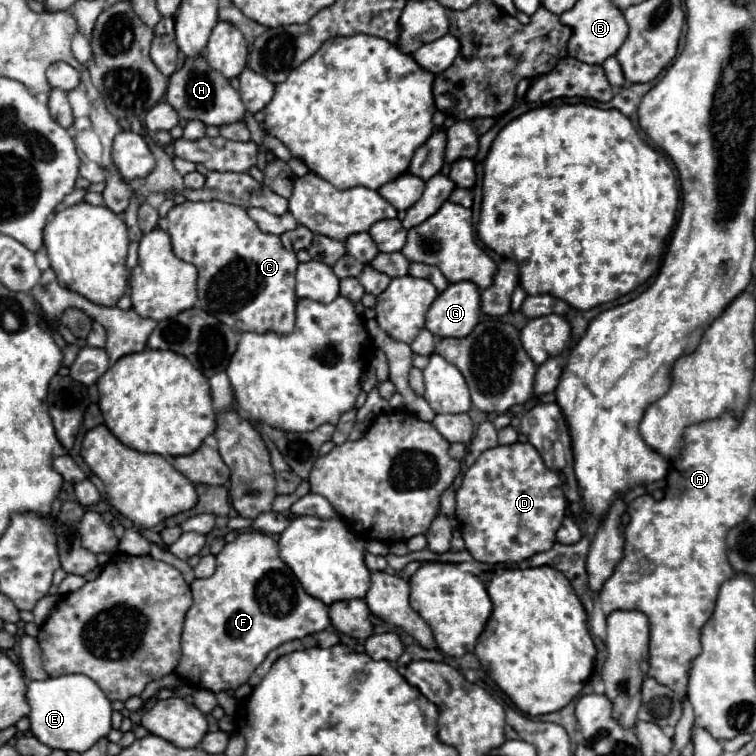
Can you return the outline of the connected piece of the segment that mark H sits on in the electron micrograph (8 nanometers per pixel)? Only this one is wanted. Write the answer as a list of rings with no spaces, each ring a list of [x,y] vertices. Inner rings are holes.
[[[204,55],[196,59],[186,59],[184,67],[170,77],[166,101],[176,109],[180,119],[186,119],[186,121],[198,119],[204,125],[222,127],[222,125],[232,125],[232,123],[244,123],[244,115],[246,115],[246,109],[240,101],[238,91],[234,91],[228,79],[222,77],[216,69],[212,69],[206,63]]]

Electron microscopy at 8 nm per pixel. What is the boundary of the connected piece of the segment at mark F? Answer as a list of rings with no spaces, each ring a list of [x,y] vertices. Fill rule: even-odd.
[[[260,531],[240,533],[232,543],[226,543],[216,555],[216,573],[208,579],[196,579],[190,587],[194,603],[186,613],[182,631],[182,659],[174,673],[184,683],[198,689],[208,689],[212,693],[244,685],[272,649],[286,641],[324,631],[330,625],[328,607],[320,599],[310,597],[298,585],[292,571],[278,557],[278,543]]]

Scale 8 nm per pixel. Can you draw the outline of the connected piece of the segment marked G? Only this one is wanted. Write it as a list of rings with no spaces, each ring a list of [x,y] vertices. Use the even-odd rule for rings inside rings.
[[[470,281],[448,285],[426,313],[426,329],[436,337],[466,337],[480,317],[480,289]]]

